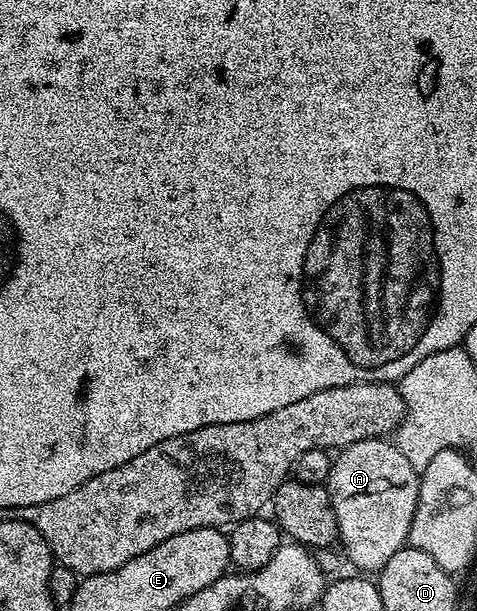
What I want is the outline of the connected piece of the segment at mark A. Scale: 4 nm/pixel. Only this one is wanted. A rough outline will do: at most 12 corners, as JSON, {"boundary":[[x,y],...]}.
{"boundary":[[386,438],[334,456],[338,542],[363,573],[407,543],[420,472]]}

